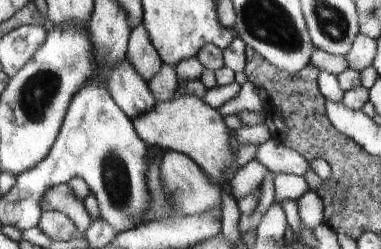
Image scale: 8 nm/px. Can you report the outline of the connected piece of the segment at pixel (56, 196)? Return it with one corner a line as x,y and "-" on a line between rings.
70,183
56,185
44,195
43,209
46,211
62,211
71,216
81,233
88,230
92,220
84,208
84,203
75,195

